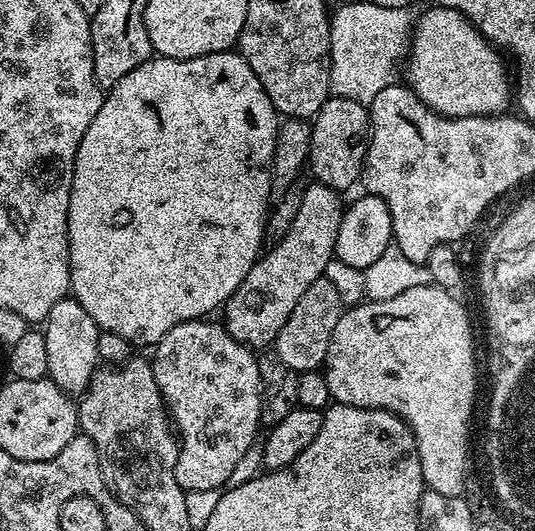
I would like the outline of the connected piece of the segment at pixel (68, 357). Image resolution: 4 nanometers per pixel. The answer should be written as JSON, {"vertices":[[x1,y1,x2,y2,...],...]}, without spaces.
{"vertices":[[69,295,54,303,52,316,42,323,42,332,46,339,48,380,53,381,63,393,83,394,102,361,98,351,98,339,102,332,100,326,90,319,90,315,86,315,86,307]]}

